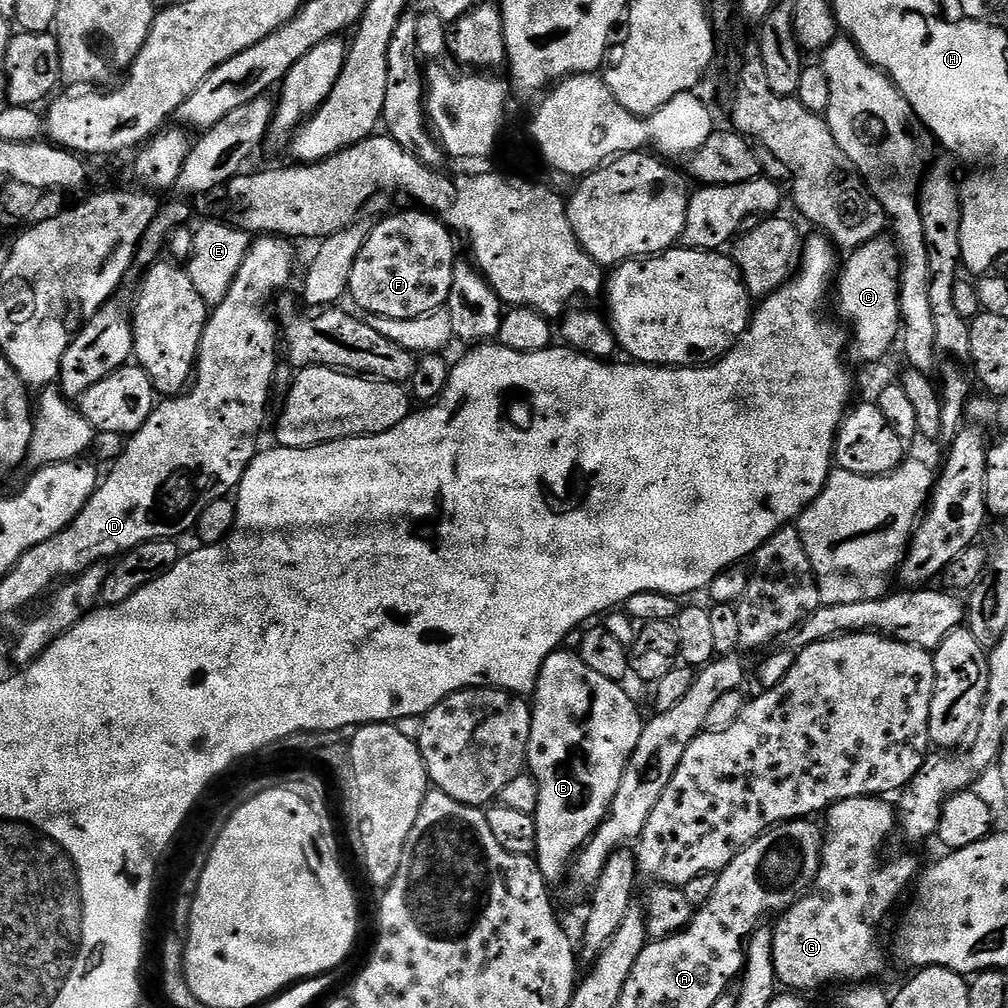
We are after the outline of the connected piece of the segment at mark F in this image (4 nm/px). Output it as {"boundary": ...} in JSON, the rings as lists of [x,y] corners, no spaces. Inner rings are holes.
{"boundary":[[[415,211],[388,216],[381,224],[373,223],[362,250],[358,250],[358,258],[354,258],[348,296],[369,317],[409,320],[439,313],[447,305],[458,259],[457,237],[440,217]]]}

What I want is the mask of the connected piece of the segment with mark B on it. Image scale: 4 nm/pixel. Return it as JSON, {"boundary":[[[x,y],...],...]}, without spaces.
{"boundary":[[[557,650],[549,654],[542,670],[536,679],[536,690],[530,700],[532,709],[532,725],[530,726],[530,742],[528,743],[528,758],[526,761],[527,771],[536,780],[538,786],[538,806],[536,807],[536,829],[538,838],[536,839],[536,850],[534,859],[540,868],[549,885],[556,886],[560,879],[569,875],[570,869],[575,861],[577,852],[587,844],[589,838],[600,829],[600,823],[608,817],[610,806],[614,802],[614,794],[618,794],[618,782],[622,782],[622,774],[626,770],[626,762],[630,754],[634,754],[634,746],[638,746],[638,738],[642,738],[645,717],[640,717],[640,712],[636,709],[636,704],[632,701],[630,693],[624,689],[623,683],[604,677],[603,674],[597,674],[582,662],[582,658],[575,651]]]}

